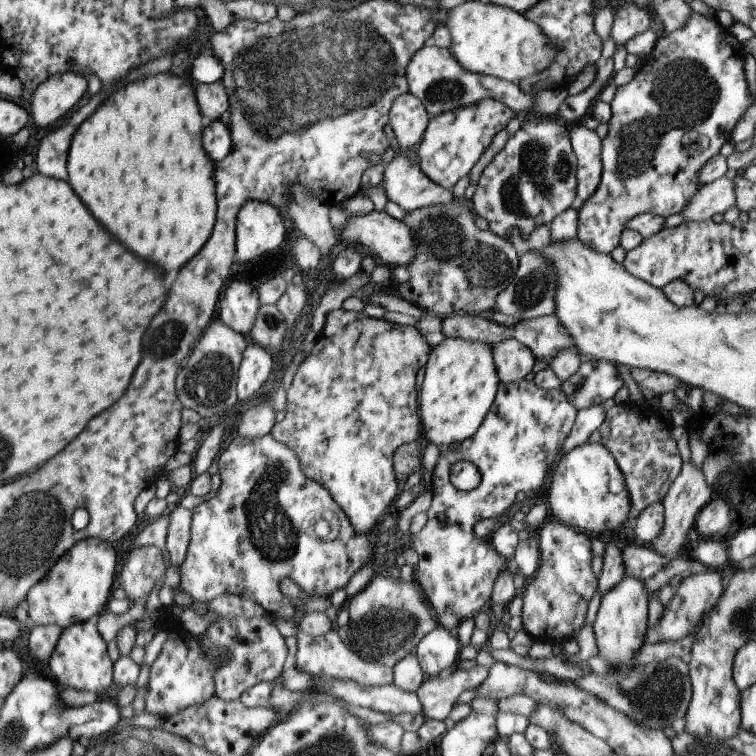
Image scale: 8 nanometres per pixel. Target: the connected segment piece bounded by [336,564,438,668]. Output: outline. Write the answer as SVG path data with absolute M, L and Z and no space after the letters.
M401 565L398 580L386 572L375 575L365 588L351 597L347 607L350 610L349 622L352 622L354 628L342 626L336 629L348 650L362 660L393 668L401 658L412 654L420 640L437 627L433 608L423 596L414 574L415 568Z

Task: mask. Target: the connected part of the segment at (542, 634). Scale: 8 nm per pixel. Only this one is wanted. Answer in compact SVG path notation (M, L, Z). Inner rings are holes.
M557 519L540 530L540 564L522 592L523 630L540 643L569 644L585 624L588 605L597 590L598 577L592 570L591 536Z

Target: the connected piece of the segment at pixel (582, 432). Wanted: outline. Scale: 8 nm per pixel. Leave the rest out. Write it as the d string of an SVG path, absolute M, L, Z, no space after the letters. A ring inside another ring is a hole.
M594 405L578 411L576 422L572 427L572 432L568 434L561 447L562 456L566 456L570 450L584 444L590 438L594 430L598 430L604 422L606 412L604 406Z

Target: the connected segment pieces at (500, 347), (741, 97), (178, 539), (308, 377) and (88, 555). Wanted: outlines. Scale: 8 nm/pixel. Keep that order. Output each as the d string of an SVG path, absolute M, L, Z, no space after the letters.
M508 339L492 345L492 356L498 380L504 384L520 382L532 373L535 356L519 340Z
M692 11L692 16L688 18L688 22L684 24L684 28L668 32L666 29L661 28L663 31L657 37L656 44L652 48L652 52L648 55L645 61L637 69L637 72L632 80L625 85L617 88L615 96L611 101L611 117L609 120L609 130L604 139L601 140L601 163L603 166L602 176L596 192L582 204L582 208L578 209L578 232L577 237L580 242L584 242L588 248L595 248L596 252L609 254L620 245L621 234L626 224L635 216L642 213L654 213L658 216L668 217L671 214L681 213L684 207L692 196L696 196L699 188L704 184L700 184L698 180L698 172L704 168L712 156L716 156L720 152L720 148L731 140L732 130L736 123L744 116L744 113L754 104L754 96L750 94L750 88L744 75L744 48L742 43L732 35L728 28L725 28L719 21L710 20L702 14Z
M180 505L169 515L168 532L165 548L170 555L170 562L180 566L187 555L191 536L191 510Z
M340 308L330 312L324 325L324 330L322 330L316 344L314 344L310 356L300 364L292 384L290 384L290 389L287 392L286 415L281 422L273 426L270 432L276 440L282 441L282 444L286 444L288 448L292 448L294 452L298 453L298 460L300 460L303 473L328 489L336 504L348 516L354 532L360 536L360 539L366 537L373 539L380 522L388 514L388 506L399 496L398 482L396 481L393 467L393 456L399 446L406 444L406 442L417 441L421 436L422 427L419 417L419 393L416 391L416 377L420 372L420 368L424 368L430 351L431 346L424 340L424 336L418 332L416 327L392 323L384 318L373 318L368 316L364 310L347 311Z
M100 538L80 542L48 570L48 576L36 583L27 594L28 621L35 626L56 626L63 631L72 624L95 621L107 609L116 580L116 551Z

